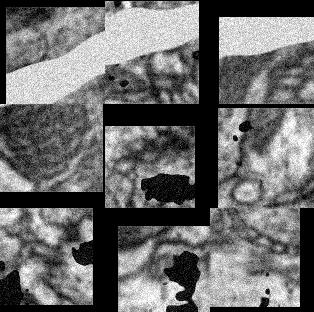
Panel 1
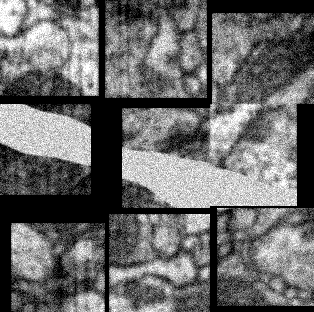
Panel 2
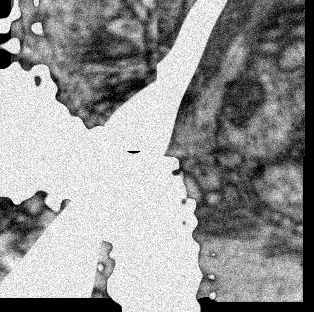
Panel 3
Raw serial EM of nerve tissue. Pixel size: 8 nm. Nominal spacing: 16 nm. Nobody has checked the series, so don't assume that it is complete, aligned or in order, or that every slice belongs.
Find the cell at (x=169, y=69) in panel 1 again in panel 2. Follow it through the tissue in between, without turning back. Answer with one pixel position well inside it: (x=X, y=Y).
(x=189, y=57)

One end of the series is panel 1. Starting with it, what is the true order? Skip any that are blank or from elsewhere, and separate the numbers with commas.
1, 3, 2

